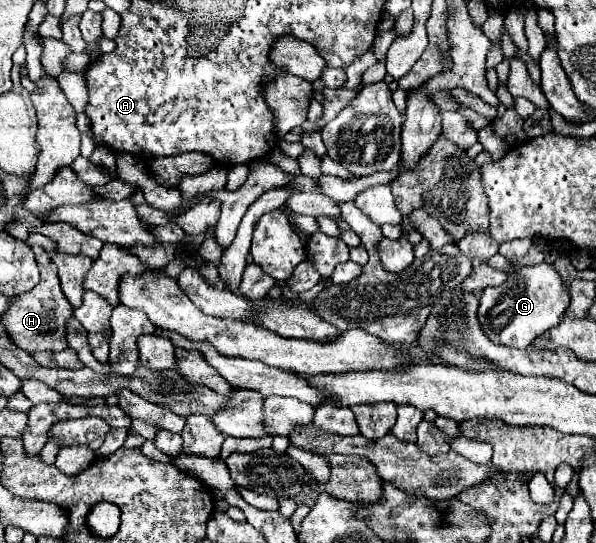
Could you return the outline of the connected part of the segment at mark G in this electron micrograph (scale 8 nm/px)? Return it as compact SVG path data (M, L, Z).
M541 263L535 267L519 267L515 269L515 273L511 273L511 277L507 277L503 285L487 287L481 293L477 319L481 321L483 333L491 337L493 343L527 349L539 333L555 327L561 321L567 305L569 293L561 283L559 273L553 265Z

